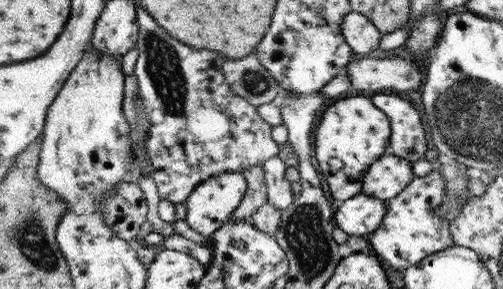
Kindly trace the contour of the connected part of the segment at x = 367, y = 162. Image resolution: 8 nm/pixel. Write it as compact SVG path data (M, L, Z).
M366 96L338 99L326 105L316 130L314 148L317 149L315 156L322 174L337 203L362 193L366 172L389 149L388 120L389 116L378 110Z

